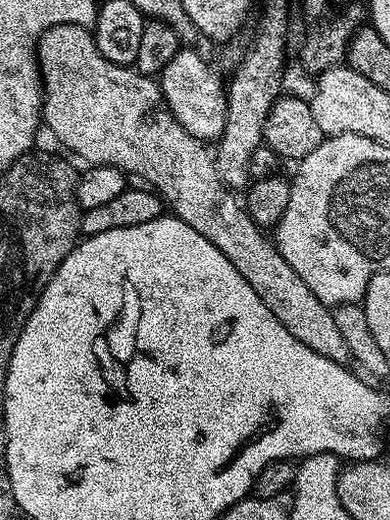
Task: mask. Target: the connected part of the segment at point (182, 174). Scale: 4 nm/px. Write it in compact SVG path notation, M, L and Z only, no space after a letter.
M58 24L54 28L50 28L38 39L38 65L40 68L40 76L44 83L44 104L42 107L42 122L48 130L65 146L68 150L73 150L78 157L84 161L84 164L94 166L113 166L119 170L123 170L125 174L138 173L144 179L150 180L154 190L161 198L164 199L167 209L171 211L177 218L181 218L186 224L190 224L190 228L194 228L194 232L202 232L202 236L206 236L206 240L210 240L210 244L214 244L214 248L218 248L218 252L222 252L222 256L226 256L226 260L230 260L230 264L234 264L234 268L238 268L238 272L242 272L242 276L246 276L246 284L250 284L250 288L254 288L254 292L258 292L258 296L262 296L262 304L266 304L266 308L270 308L270 312L274 312L274 316L278 316L278 320L282 320L282 324L290 332L290 336L297 338L302 344L306 344L306 348L310 348L314 352L318 352L318 356L326 356L330 360L341 364L349 361L350 355L346 344L342 340L342 332L338 332L338 324L336 323L335 313L329 307L322 304L322 300L318 300L318 296L314 296L314 292L310 292L310 288L306 288L306 280L302 280L302 276L298 276L298 272L294 272L294 268L290 268L290 264L286 264L286 260L280 254L279 248L276 247L275 241L269 237L264 238L265 234L261 227L254 224L254 220L248 215L245 203L240 202L235 193L224 185L223 180L218 176L218 168L216 160L211 149L208 150L203 141L194 136L190 136L190 132L186 132L186 128L182 128L182 124L178 124L178 120L171 112L168 111L164 101L163 92L160 90L160 83L151 74L139 74L132 66L119 66L110 60L106 60L106 56L102 56L102 52L98 52L98 44L96 43L93 31L86 26L79 24Z

